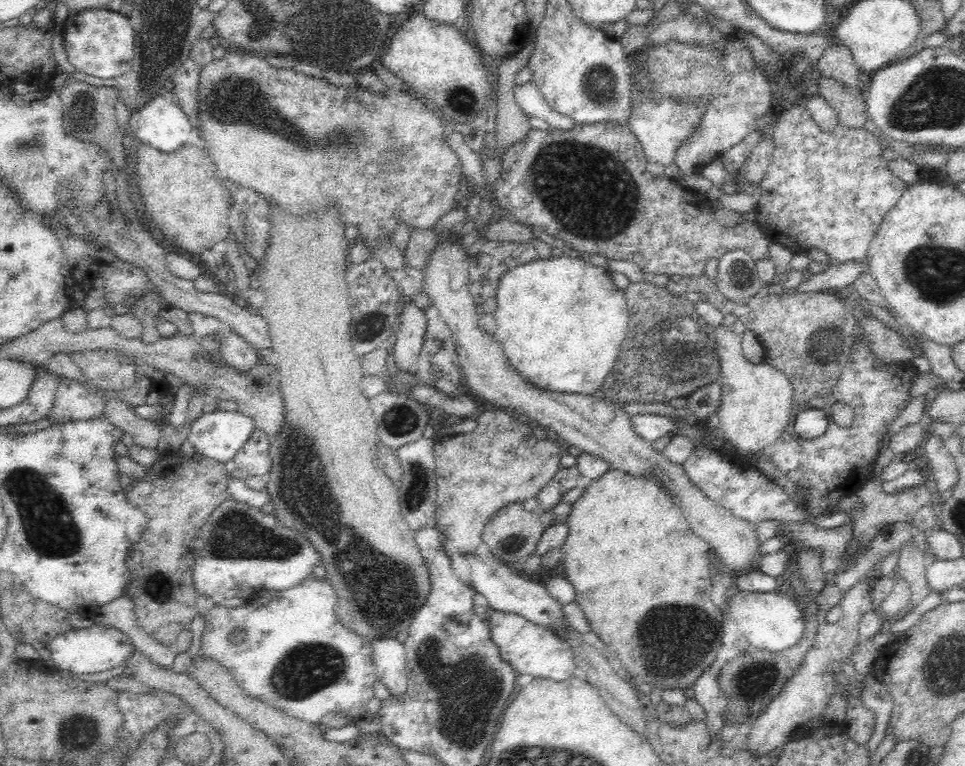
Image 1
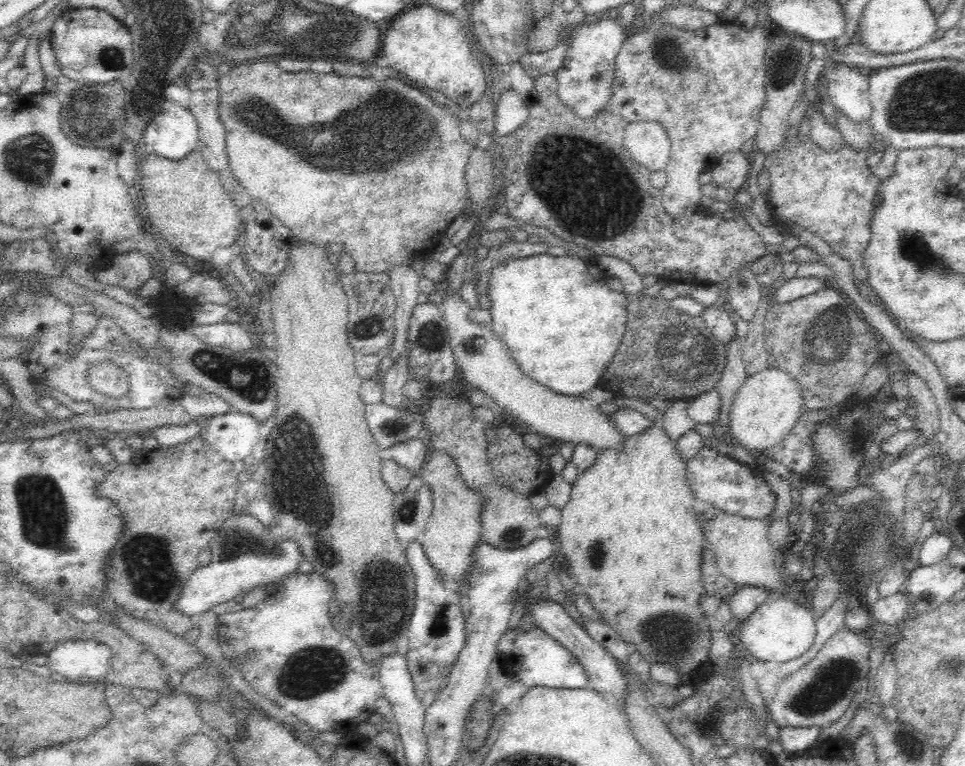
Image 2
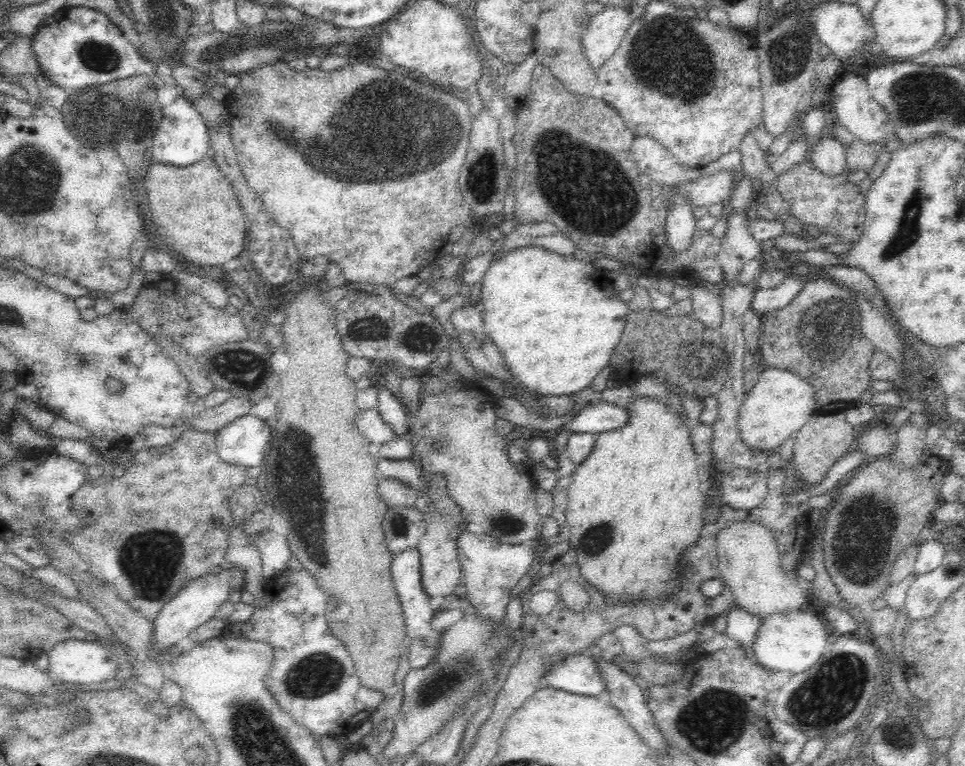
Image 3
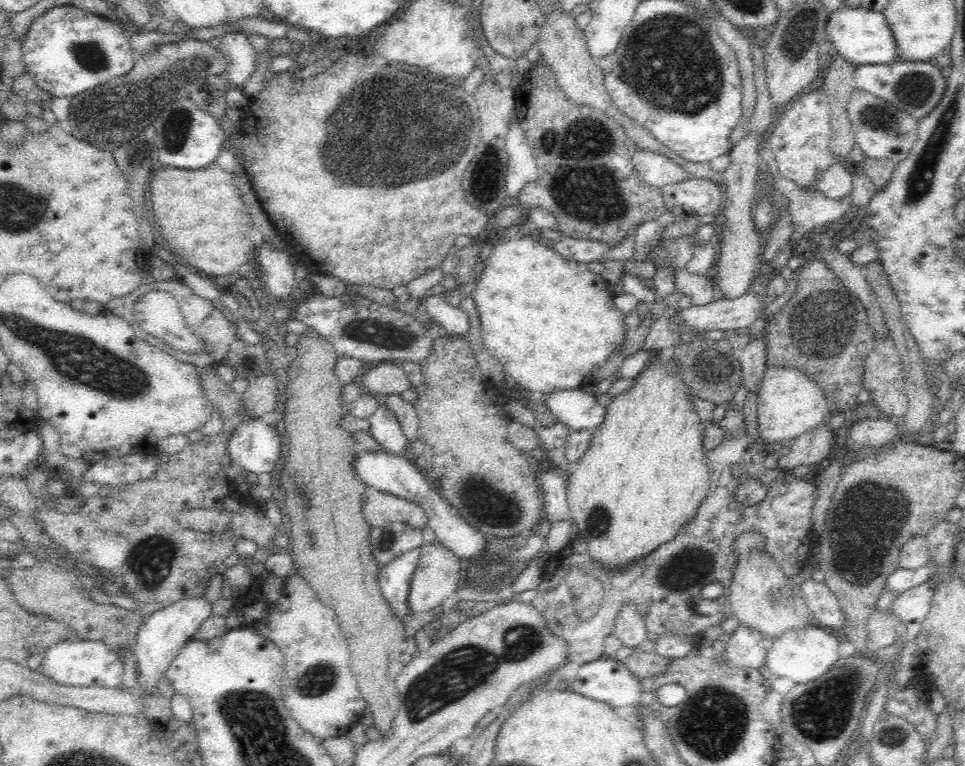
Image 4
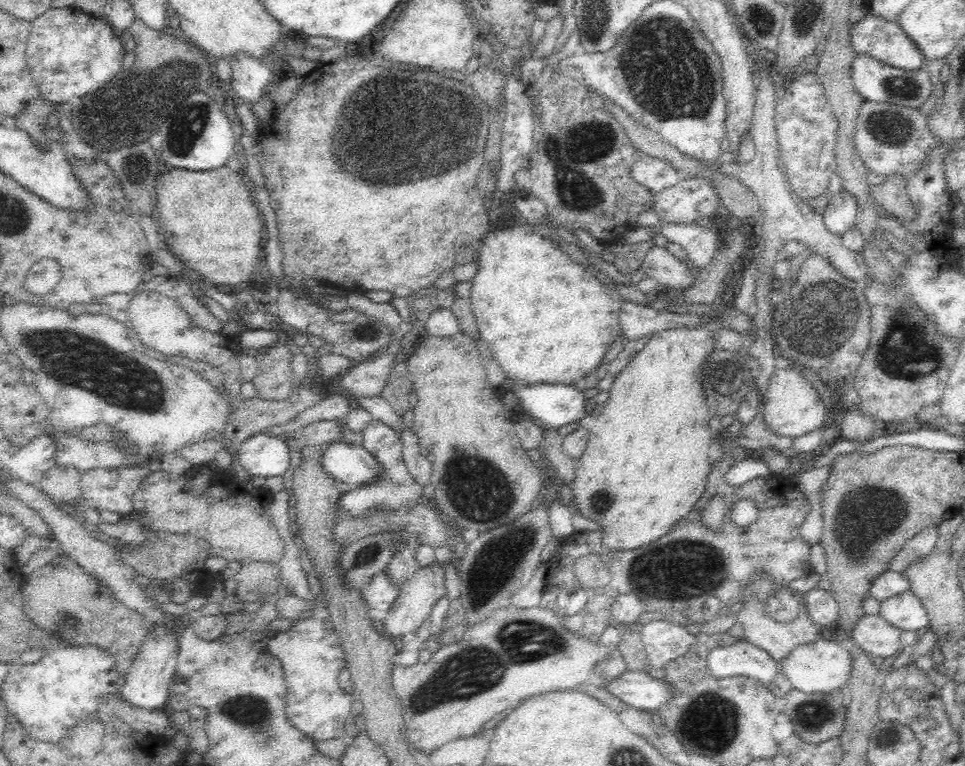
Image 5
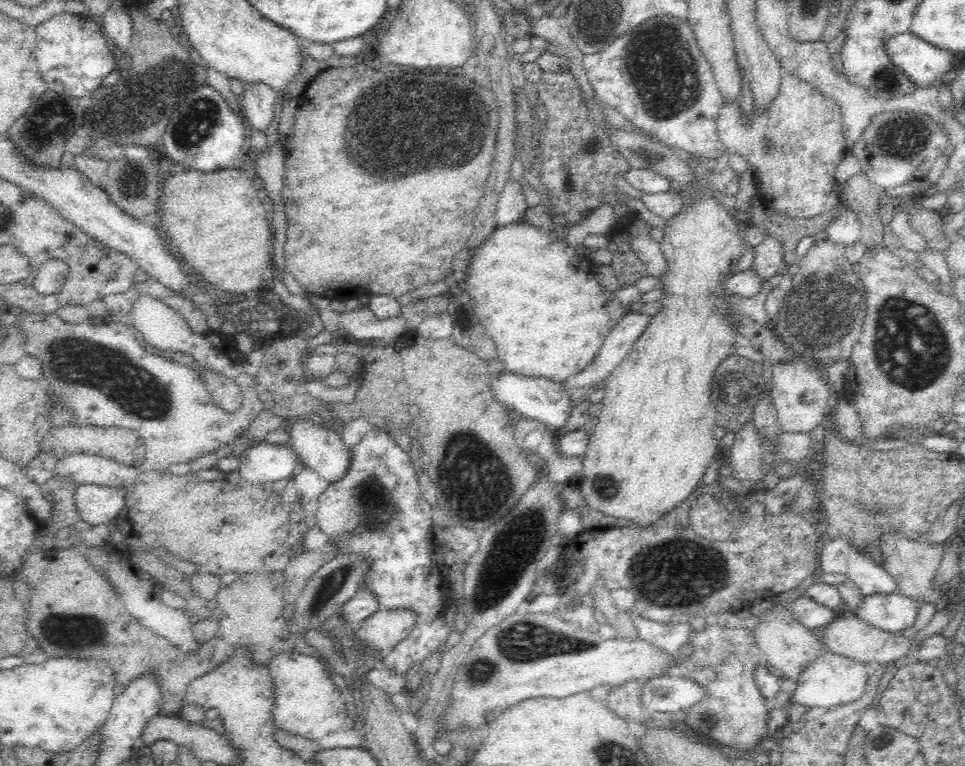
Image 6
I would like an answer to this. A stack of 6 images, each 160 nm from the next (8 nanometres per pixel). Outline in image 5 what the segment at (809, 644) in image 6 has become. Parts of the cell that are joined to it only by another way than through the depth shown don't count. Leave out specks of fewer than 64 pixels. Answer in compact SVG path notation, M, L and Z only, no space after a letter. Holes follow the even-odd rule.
M754 575L753 583L750 583L743 592L743 608L737 613L737 620L742 624L745 640L750 644L766 651L776 664L781 662L794 650L797 646L807 645L813 643L820 638L821 627L814 624L814 621L808 615L806 605L804 602L804 595L797 594L787 585L778 585L776 581L772 581L768 575Z

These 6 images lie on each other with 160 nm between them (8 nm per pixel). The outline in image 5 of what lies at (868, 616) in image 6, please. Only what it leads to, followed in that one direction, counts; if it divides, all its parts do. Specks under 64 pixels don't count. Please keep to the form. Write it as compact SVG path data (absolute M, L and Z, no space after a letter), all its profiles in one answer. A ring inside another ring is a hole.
M910 590L882 600L877 614L901 631L913 630L921 633L929 626L927 610Z

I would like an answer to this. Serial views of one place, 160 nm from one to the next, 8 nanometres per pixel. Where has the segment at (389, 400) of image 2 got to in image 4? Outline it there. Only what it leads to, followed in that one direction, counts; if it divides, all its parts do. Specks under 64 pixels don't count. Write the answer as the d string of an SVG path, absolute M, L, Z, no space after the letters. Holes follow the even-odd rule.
M386 405L378 406L369 421L368 432L380 445L380 450L400 457L410 455L408 439L404 436L396 415Z

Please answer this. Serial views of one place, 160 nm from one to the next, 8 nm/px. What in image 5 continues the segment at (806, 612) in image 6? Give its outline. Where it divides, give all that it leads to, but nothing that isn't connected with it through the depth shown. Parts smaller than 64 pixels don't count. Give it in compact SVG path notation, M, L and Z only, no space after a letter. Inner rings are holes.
M814 587L804 595L804 602L814 624L821 629L824 626L829 628L836 625L839 617L839 604L832 592Z

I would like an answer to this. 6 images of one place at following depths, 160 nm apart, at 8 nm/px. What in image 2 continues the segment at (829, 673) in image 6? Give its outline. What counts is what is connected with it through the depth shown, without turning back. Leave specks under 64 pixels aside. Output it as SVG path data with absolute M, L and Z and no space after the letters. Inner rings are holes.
M774 600L756 608L740 626L741 644L758 660L769 665L779 665L806 653L816 636L816 620L806 600L802 602Z

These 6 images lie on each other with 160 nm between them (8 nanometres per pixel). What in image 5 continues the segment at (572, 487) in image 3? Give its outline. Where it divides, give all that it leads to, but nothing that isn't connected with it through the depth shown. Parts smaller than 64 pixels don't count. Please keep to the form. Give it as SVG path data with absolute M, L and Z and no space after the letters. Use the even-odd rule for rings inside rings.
M704 325L688 328L672 328L650 335L648 342L634 354L634 358L620 370L615 376L612 387L609 389L609 398L604 403L602 411L595 416L595 425L589 431L587 447L584 449L582 456L577 460L577 470L575 470L573 484L573 501L579 507L579 513L586 518L596 520L604 530L606 536L602 542L612 550L632 550L638 546L644 546L648 542L654 542L662 536L665 536L670 530L672 524L680 518L684 518L693 506L701 500L701 496L707 485L707 478L713 468L712 460L709 456L709 448L716 440L716 435L710 429L710 420L714 417L707 405L706 395L702 387L702 369L708 355L713 353L716 348L717 340L715 339L717 329L706 327Z

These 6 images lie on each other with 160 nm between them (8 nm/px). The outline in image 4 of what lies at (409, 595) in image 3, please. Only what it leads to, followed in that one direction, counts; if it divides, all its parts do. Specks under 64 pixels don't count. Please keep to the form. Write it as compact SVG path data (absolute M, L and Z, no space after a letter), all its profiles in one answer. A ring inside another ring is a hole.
M419 548L408 550L379 569L378 585L382 597L386 599L390 612L398 617L407 617L410 612L406 598L408 598L410 580L418 566L420 555Z

